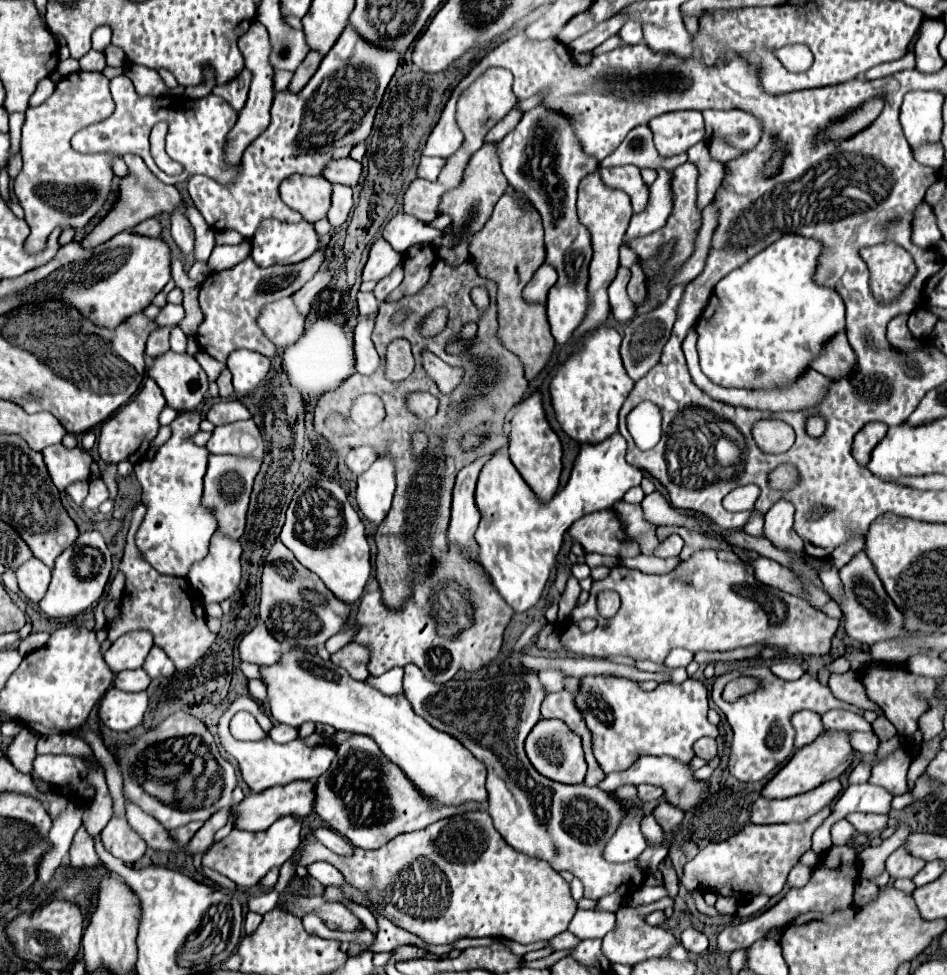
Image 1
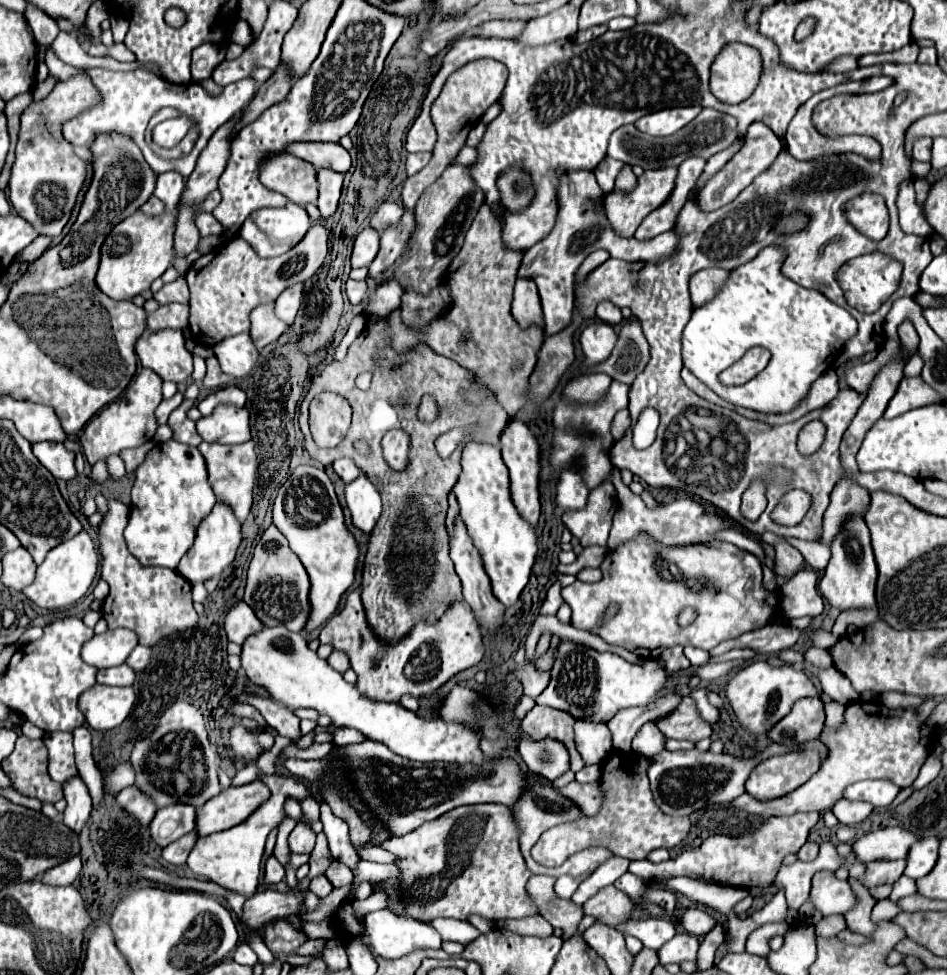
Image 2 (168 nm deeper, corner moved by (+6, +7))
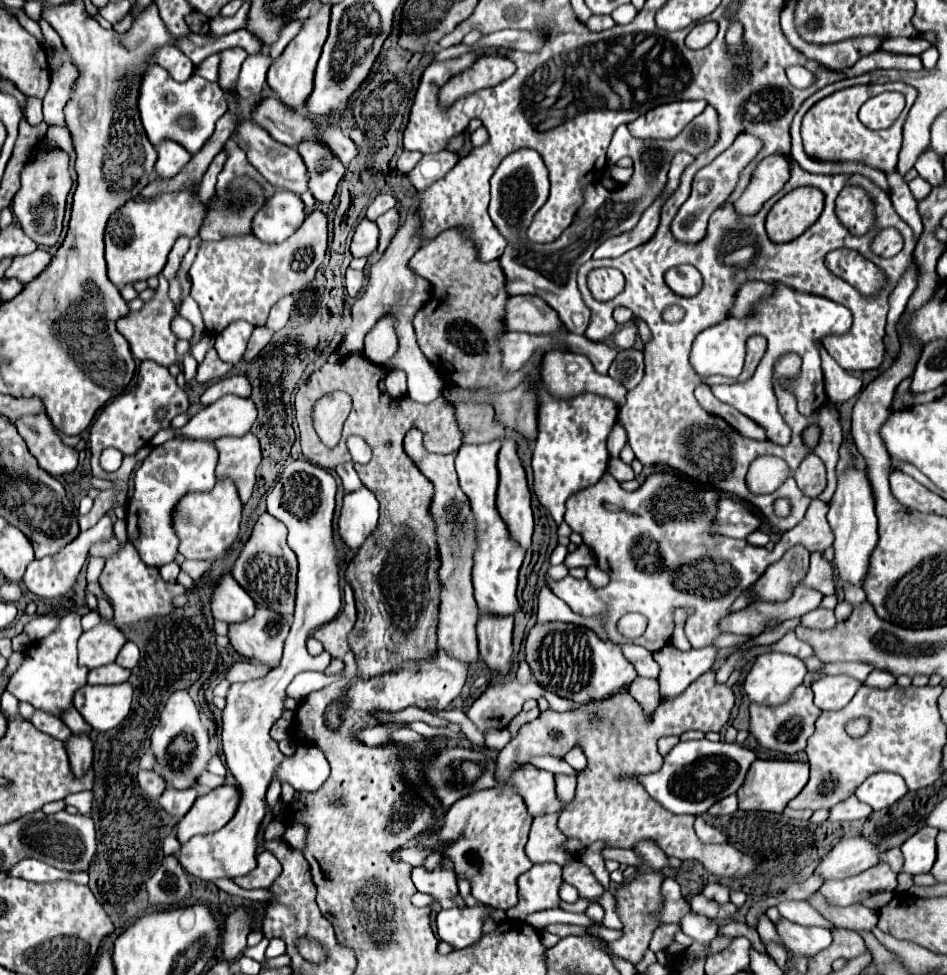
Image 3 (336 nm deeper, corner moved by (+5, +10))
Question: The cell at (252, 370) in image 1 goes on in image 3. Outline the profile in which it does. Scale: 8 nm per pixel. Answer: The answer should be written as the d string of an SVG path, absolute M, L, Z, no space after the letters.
M235 320L221 334L217 334L215 350L217 350L219 358L223 358L223 362L231 362L231 364L241 362L245 348L247 348L247 340L249 340L253 328L255 326L251 326L249 322Z

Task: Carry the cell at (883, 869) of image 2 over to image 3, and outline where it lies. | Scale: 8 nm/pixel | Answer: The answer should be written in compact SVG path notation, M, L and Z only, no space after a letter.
M877 864L857 876L843 878L843 880L831 880L823 882L819 888L821 896L831 906L853 906L859 904L863 898L867 898L869 892L891 892L897 894L897 874L891 872L889 866Z

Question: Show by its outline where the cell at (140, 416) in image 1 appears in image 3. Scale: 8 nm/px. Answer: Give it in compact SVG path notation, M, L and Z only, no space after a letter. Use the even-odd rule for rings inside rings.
M151 360L141 362L141 366L139 366L139 384L137 384L135 392L133 392L133 394L121 394L121 396L117 396L115 400L111 400L111 402L101 410L101 414L97 416L97 420L95 420L93 426L91 426L91 432L89 432L91 474L93 474L95 478L110 481L114 479L128 481L136 463L144 460L150 454L153 447L150 444L145 446L145 444L153 438L153 434L155 434L157 430L161 430L163 426L167 428L167 426L169 426L169 420L186 412L189 405L187 394L177 386L175 378L169 374L169 370L167 370L165 366L155 364L155 362L151 362ZM159 408L165 408L165 410L169 412L169 416L163 418L163 420L159 420L159 418L157 418L157 410L159 410ZM111 446L117 448L117 450L121 450L123 454L131 454L131 456L124 457L114 477L109 477L109 474L106 473L99 464L101 452L103 452L105 448L111 448Z

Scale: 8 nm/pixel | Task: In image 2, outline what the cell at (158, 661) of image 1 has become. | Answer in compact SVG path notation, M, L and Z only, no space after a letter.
M138 645L138 647L130 653L130 657L126 659L126 663L128 663L134 671L142 671L142 669L146 669L146 665L150 663L150 659L152 659L152 649L146 647L146 645Z

